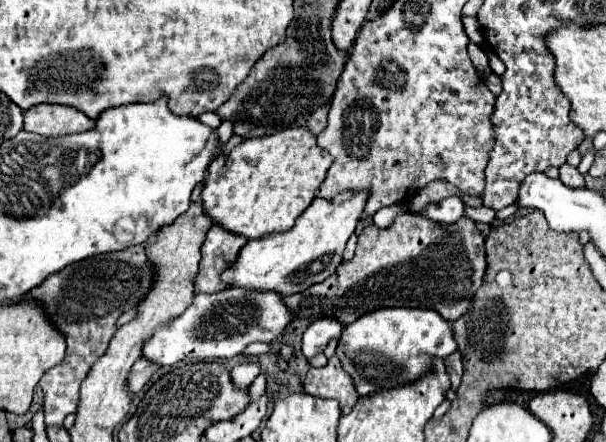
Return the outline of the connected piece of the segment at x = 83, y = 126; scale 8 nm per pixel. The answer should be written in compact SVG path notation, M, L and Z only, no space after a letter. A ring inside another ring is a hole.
M40 103L24 113L24 131L44 137L64 137L80 131L90 131L94 127L96 121L84 117L84 113L68 105Z

